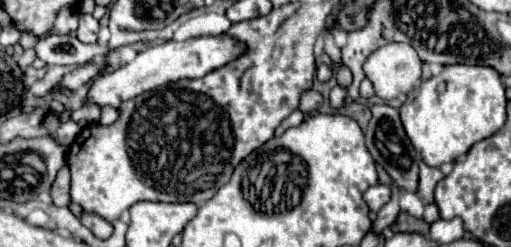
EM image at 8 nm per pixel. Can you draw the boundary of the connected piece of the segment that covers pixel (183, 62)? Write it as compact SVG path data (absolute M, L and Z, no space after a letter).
M220 34L220 36L200 36L200 38L188 38L184 42L162 42L162 44L152 44L146 50L142 50L132 62L126 66L114 70L114 72L104 72L98 78L92 80L92 86L88 90L88 104L96 104L100 108L112 106L118 108L124 100L132 100L140 96L142 92L154 90L158 86L164 86L168 82L176 82L182 78L202 78L204 74L224 66L226 62L234 60L244 52L244 46L240 42L234 42L230 36Z

